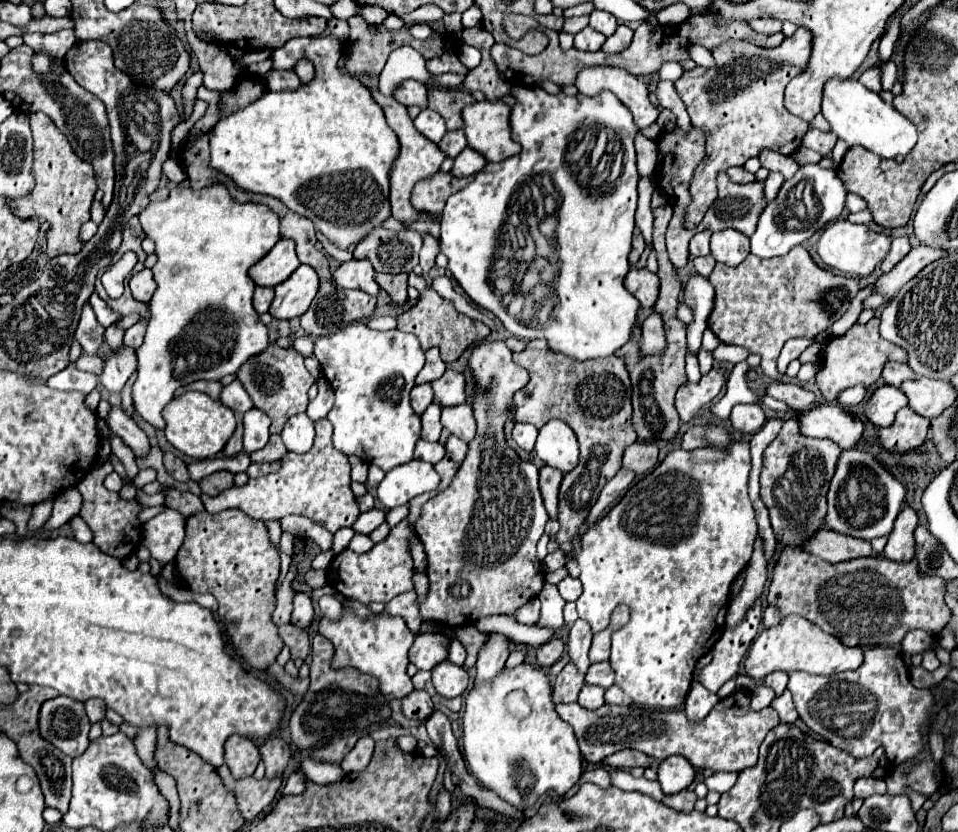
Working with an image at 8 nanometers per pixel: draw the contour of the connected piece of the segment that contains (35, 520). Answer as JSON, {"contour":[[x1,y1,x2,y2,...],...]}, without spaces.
{"contour":[[47,499,47,501,39,503,39,505,35,505,33,511,31,511,31,517,29,517,29,521,27,521,27,529,29,529,31,533,37,531,37,529,49,519,51,509,53,509,53,499]]}

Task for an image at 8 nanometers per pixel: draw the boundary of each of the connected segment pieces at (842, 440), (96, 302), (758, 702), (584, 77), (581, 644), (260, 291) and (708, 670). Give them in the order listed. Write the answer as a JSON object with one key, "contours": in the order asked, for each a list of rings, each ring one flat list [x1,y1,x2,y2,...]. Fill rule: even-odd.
{"contours":[[[819,405,799,415,799,433,805,437,831,439,841,449,853,449,863,433,863,423,839,405]],[[97,293,91,295,89,303,91,303,91,307,93,307,93,311,95,311,95,315,97,315,97,319,99,319,99,323,103,327,109,327,109,325,113,325,113,323,117,323,121,319,121,315,117,315]],[[759,683,759,685,753,689,753,693,751,693,751,709,759,711,759,709,769,707,771,701,773,701,773,697,775,697,775,693,771,691,771,687,767,687,765,683]],[[587,67,575,77,575,87,585,95,597,95,603,89,615,93,619,101,633,113,633,119,639,123,639,127,649,127,659,117,659,111,647,97,647,85,619,67]],[[577,619,569,631,569,641,567,641,567,651,571,655,571,661,577,665,577,669,581,673,587,673,589,669,589,645,591,645,591,637,593,637,593,631,591,631,591,625,583,619]],[[255,287,253,307,257,313,267,313,271,301,273,301,273,289,271,287]],[[759,595,757,603,753,603,747,611,747,615,731,629,725,629,725,633,721,635,721,639,715,643,713,647,713,661,703,667,697,675,699,683,711,691,717,693,719,687,731,679,733,675,737,675,739,663,743,659,743,655,747,653,751,641,757,635,759,623,761,623,761,615,763,615,763,595]]]}

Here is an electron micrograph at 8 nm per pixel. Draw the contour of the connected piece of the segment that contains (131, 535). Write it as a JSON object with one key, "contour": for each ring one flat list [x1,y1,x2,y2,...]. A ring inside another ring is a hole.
{"contour":[[105,463,103,467,99,467,99,471,90,471,85,475,85,480,81,480,76,488,79,493,83,495,83,505,81,505,81,511,79,515,83,517,83,521,93,529,93,543,103,551,103,553,109,553,109,555,115,555,117,559,123,559,127,557,137,545,139,545,139,539,141,539,141,523,137,521,137,513,141,511,141,505,137,505,137,501,123,501,119,499,117,493,111,493,103,487,103,479,107,473,114,471,114,468,109,463]]}

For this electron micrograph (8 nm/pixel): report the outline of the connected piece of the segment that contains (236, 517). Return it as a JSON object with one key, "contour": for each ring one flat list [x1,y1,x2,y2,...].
{"contour":[[227,509,215,515,201,511,187,517,185,541,175,557,175,569,177,581,181,581,185,589,193,593,211,593,217,599,217,619,223,625,225,637,229,637,229,651,237,659,245,661,253,671,265,671,275,663,285,645,277,635,277,625,271,621,271,613,275,609,275,583,281,573,281,559,269,541,269,533,263,521,255,521,249,515,243,515,243,511,239,509]]}

